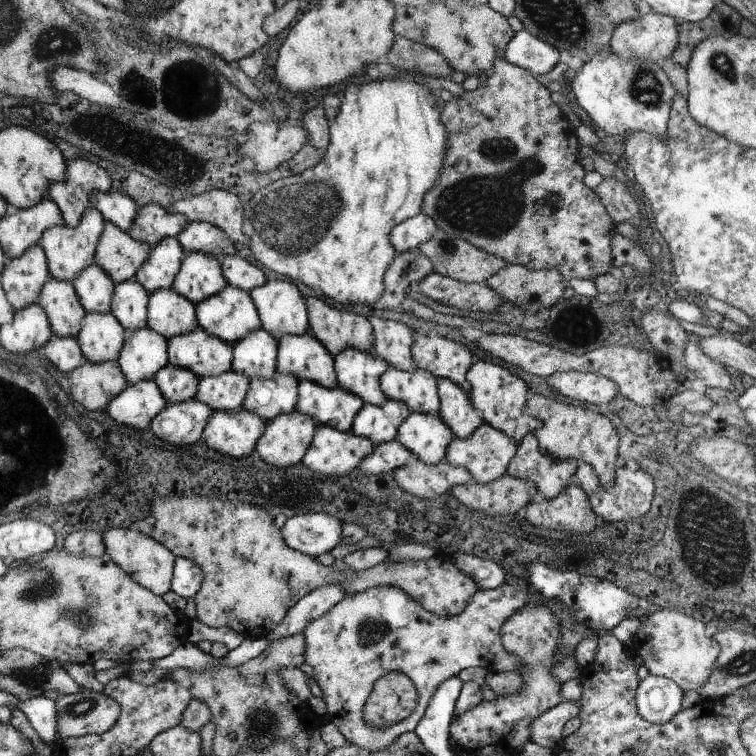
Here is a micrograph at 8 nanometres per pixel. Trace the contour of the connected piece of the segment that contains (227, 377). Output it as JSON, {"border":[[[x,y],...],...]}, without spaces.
{"border":[[[234,370],[215,377],[204,377],[199,379],[195,398],[213,411],[237,413],[246,398],[249,381]]]}

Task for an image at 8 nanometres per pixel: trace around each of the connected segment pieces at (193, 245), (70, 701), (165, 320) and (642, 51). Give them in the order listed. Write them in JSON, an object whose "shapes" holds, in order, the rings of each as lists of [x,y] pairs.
{"shapes":[[[[188,222],[177,239],[187,254],[203,252],[216,260],[225,254],[236,254],[234,244],[227,234],[207,222]]],[[[84,690],[58,697],[55,701],[59,740],[99,735],[109,731],[120,716],[120,706],[103,692]]],[[[173,288],[150,293],[148,315],[147,327],[160,333],[167,341],[199,327],[195,304]]],[[[651,10],[644,16],[640,15],[635,21],[618,26],[613,32],[609,50],[625,61],[641,59],[656,63],[666,60],[677,50],[679,44],[678,24],[680,23],[674,17],[658,14]]]]}

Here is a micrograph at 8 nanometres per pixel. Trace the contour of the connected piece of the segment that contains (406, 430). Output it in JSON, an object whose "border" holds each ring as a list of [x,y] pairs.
{"border":[[[409,413],[398,429],[396,440],[408,451],[414,453],[423,463],[435,465],[445,460],[450,443],[455,439],[450,427],[439,415],[425,415],[422,413]]]}

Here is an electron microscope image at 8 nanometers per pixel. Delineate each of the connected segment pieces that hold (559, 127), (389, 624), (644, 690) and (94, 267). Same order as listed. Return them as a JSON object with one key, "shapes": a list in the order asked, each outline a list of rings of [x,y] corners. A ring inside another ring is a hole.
{"shapes":[[[[505,58],[496,59],[493,71],[488,75],[488,84],[474,91],[465,91],[462,98],[452,97],[449,102],[442,104],[441,121],[449,135],[446,139],[446,148],[434,186],[425,194],[422,201],[421,212],[428,215],[437,224],[438,229],[446,231],[448,236],[457,236],[466,239],[480,250],[495,257],[503,258],[508,265],[524,265],[525,267],[540,269],[555,269],[564,278],[565,284],[570,279],[593,279],[609,272],[612,264],[611,234],[614,232],[614,224],[606,214],[605,208],[593,189],[588,188],[583,181],[586,171],[580,163],[579,149],[581,144],[577,137],[577,127],[563,114],[560,107],[552,101],[551,91],[539,84],[534,75],[527,70],[511,65]]],[[[506,583],[495,589],[478,589],[477,593],[471,596],[471,599],[462,614],[458,616],[454,615],[453,617],[439,617],[438,615],[433,615],[431,612],[428,612],[417,600],[414,600],[409,594],[406,594],[406,592],[400,590],[400,588],[395,587],[394,585],[378,585],[367,588],[362,592],[346,595],[340,602],[337,602],[332,608],[330,608],[328,612],[325,612],[322,616],[319,616],[316,620],[310,622],[310,624],[308,624],[303,631],[305,638],[305,663],[313,668],[313,674],[315,675],[314,678],[317,680],[318,686],[320,686],[322,690],[322,698],[326,703],[328,716],[330,716],[332,724],[335,724],[336,728],[338,728],[338,730],[340,730],[340,732],[344,735],[344,738],[347,740],[347,744],[354,745],[355,747],[361,748],[363,751],[369,753],[385,751],[395,740],[398,740],[400,735],[411,733],[415,730],[418,726],[419,720],[422,720],[422,717],[425,715],[430,699],[438,690],[440,683],[443,683],[445,680],[448,680],[453,676],[458,676],[458,673],[462,672],[464,668],[474,668],[474,666],[480,666],[480,668],[482,668],[483,666],[484,668],[487,668],[488,671],[518,672],[518,670],[523,666],[523,662],[519,659],[519,656],[508,652],[508,649],[504,648],[503,642],[501,641],[501,626],[508,621],[515,612],[521,611],[529,603],[529,600],[531,599],[531,592],[528,590],[528,587],[529,585],[523,587],[519,584]],[[392,671],[403,672],[412,679],[412,682],[417,688],[419,699],[415,711],[408,718],[406,718],[406,720],[380,731],[379,729],[370,727],[363,721],[363,708],[376,680]]],[[[649,674],[635,692],[639,715],[655,725],[666,724],[682,709],[683,694],[673,680]]],[[[96,262],[85,268],[73,280],[73,284],[76,286],[77,295],[87,313],[106,314],[111,312],[115,284]]]]}

